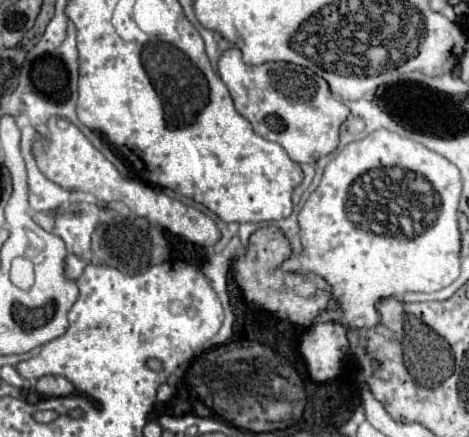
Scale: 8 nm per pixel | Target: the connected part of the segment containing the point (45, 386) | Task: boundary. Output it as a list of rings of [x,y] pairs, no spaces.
[[[43,376],[37,380],[37,392],[43,396],[69,396],[75,386],[65,376]]]

